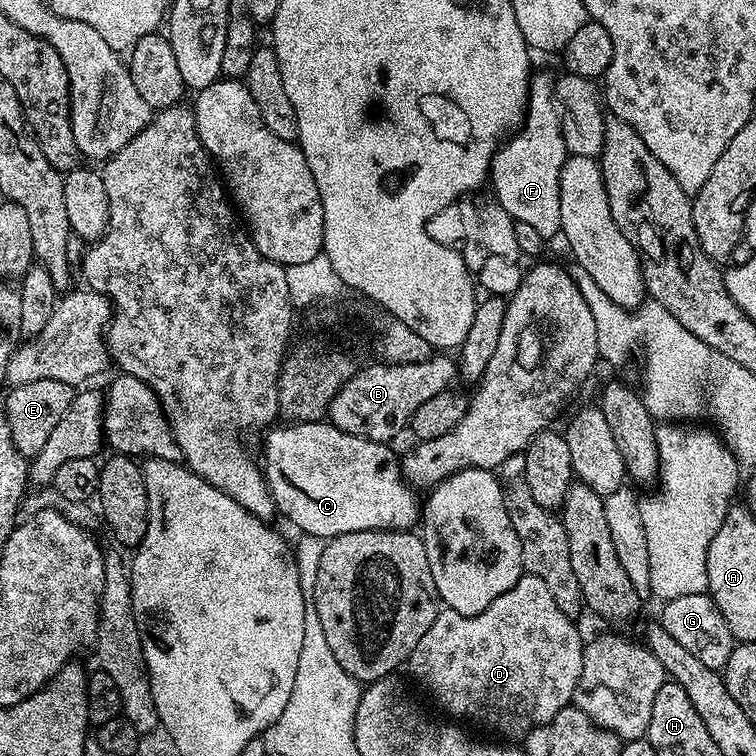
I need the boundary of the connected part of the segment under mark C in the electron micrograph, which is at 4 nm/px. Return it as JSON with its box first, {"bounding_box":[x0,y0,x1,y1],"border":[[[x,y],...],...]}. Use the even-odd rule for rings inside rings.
{"bounding_box":[262,422,422,538],"border":[[[284,422],[273,427],[265,436],[268,437],[264,440],[262,467],[277,513],[285,516],[294,527],[301,528],[299,531],[303,535],[331,538],[375,528],[408,530],[415,520],[417,523],[422,512],[421,505],[416,505],[417,493],[404,479],[401,461],[391,452],[388,444],[351,436],[327,422]]]}

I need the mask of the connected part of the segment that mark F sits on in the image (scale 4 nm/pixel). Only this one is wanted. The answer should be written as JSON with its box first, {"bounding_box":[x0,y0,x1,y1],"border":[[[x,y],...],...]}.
{"bounding_box":[491,72,570,238],"border":[[[544,72],[537,76],[535,73],[528,81],[528,107],[524,110],[524,123],[501,143],[492,160],[491,191],[502,210],[506,210],[512,220],[534,226],[545,238],[558,234],[562,218],[560,170],[568,159],[570,154],[562,138],[553,77]]]}

